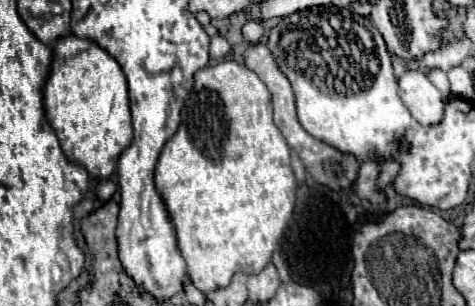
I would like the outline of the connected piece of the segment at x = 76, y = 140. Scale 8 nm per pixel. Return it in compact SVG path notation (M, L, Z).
M63 36L53 46L43 104L45 118L55 128L65 156L79 162L89 174L109 178L117 166L119 154L133 140L127 80L117 60L89 38Z

